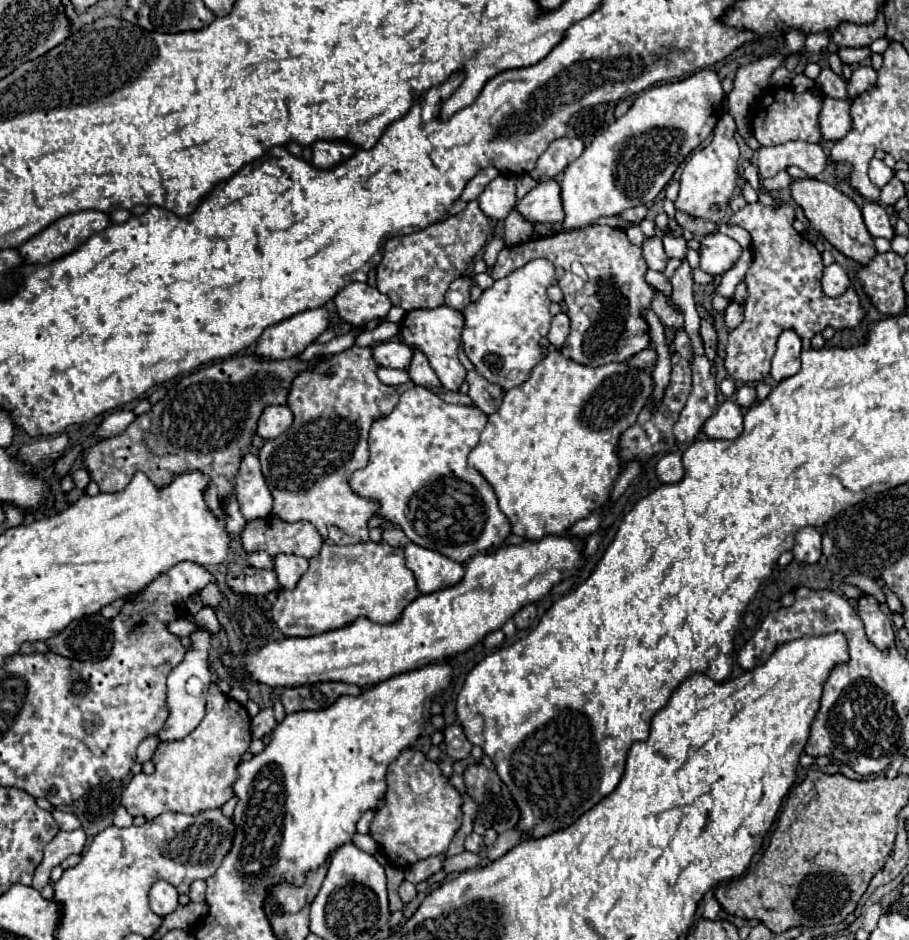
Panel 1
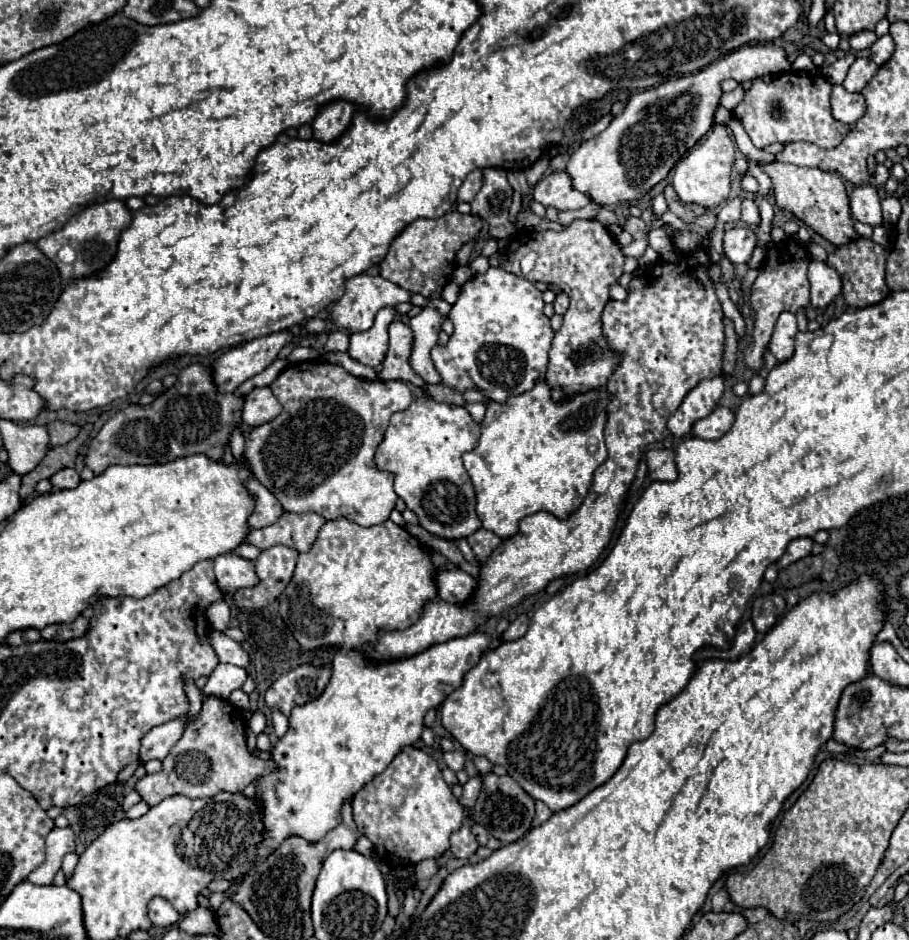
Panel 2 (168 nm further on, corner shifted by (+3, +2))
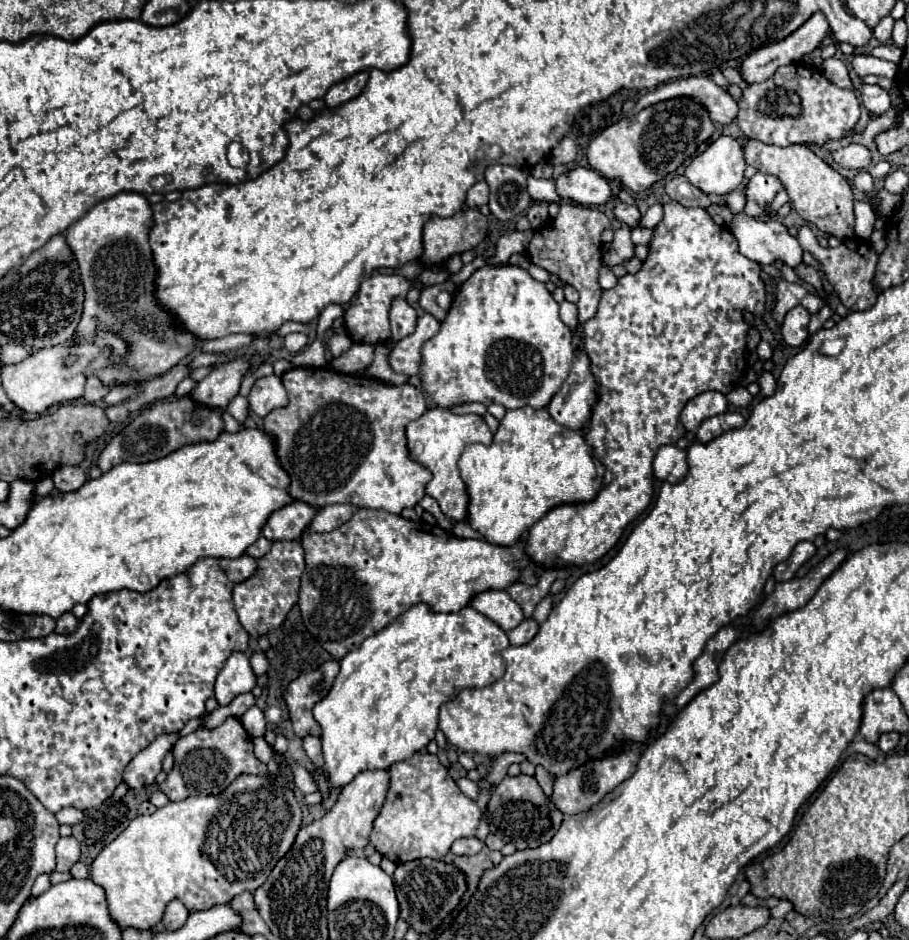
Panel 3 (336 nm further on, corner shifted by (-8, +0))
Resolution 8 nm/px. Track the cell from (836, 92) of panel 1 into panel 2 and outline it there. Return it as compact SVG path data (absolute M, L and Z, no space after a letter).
M847 53L845 57L841 57L841 59L837 59L835 63L831 63L831 65L823 65L821 67L821 73L831 81L831 83L843 83L843 79L845 79L845 73L847 73L847 69L849 69L849 65L855 61L857 57L855 57L855 53Z

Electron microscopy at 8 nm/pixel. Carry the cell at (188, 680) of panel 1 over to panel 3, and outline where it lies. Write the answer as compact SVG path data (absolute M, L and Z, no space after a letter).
M162 733L156 737L142 753L130 761L130 765L124 769L124 781L136 789L154 783L156 775L162 771L162 761L168 751L172 751L174 743L178 741L178 733Z

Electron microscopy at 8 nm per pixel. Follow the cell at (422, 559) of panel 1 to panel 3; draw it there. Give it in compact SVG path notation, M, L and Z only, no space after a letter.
M490 589L490 591L482 591L474 595L470 601L470 607L474 607L478 613L494 621L504 631L514 629L522 621L522 609L502 589L500 591Z

